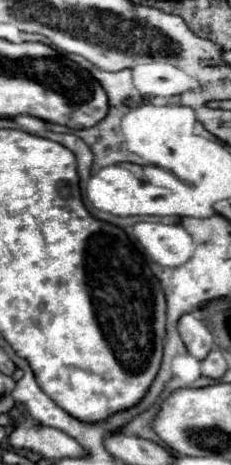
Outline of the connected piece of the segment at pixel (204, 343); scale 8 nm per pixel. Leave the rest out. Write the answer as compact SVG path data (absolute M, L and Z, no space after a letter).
M185 313L181 319L179 319L179 335L181 339L185 341L185 347L187 351L197 357L197 359L205 359L207 353L213 349L215 341L213 341L213 335L211 331L205 327L205 323L201 319L197 319L193 313Z

